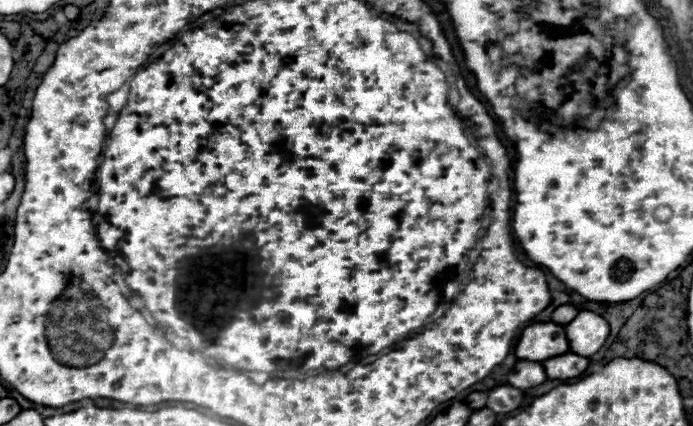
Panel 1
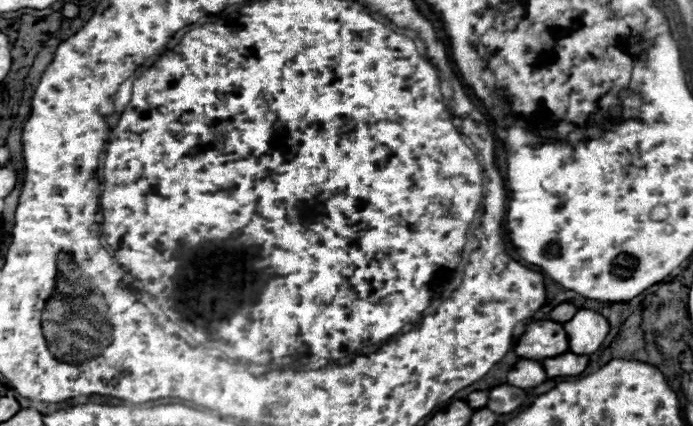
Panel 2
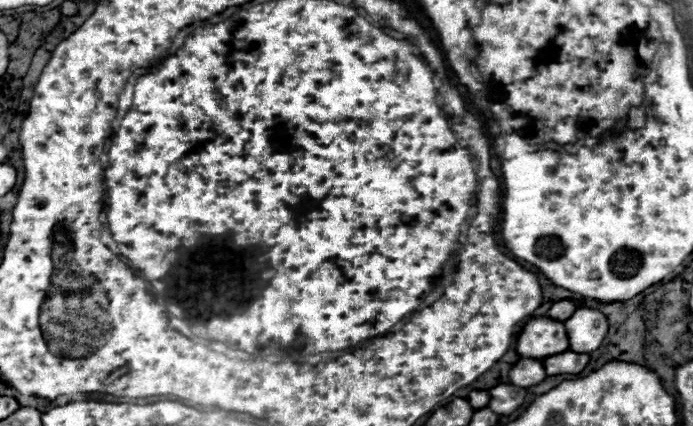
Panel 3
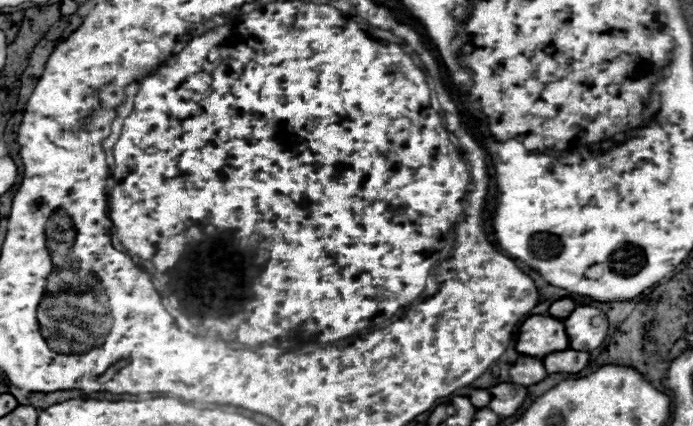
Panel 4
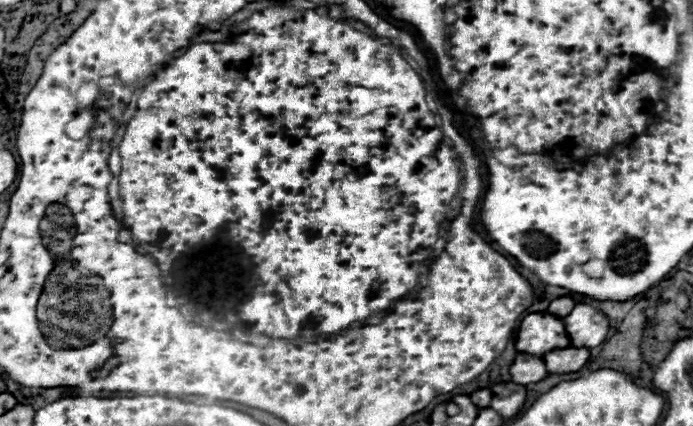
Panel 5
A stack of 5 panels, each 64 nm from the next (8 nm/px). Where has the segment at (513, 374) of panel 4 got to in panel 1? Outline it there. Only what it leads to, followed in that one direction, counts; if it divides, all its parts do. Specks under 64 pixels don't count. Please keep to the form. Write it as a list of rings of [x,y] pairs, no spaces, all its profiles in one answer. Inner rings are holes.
[[[518,360],[512,372],[508,374],[508,384],[516,386],[520,390],[534,388],[546,380],[544,366],[540,362],[528,362],[528,360]]]

